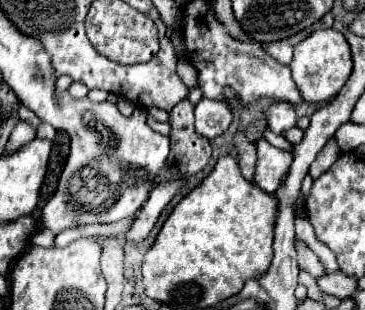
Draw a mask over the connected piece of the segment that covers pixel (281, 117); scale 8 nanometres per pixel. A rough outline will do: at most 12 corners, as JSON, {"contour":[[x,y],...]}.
{"contour":[[277,102],[267,110],[267,124],[275,134],[297,122],[295,106]]}

